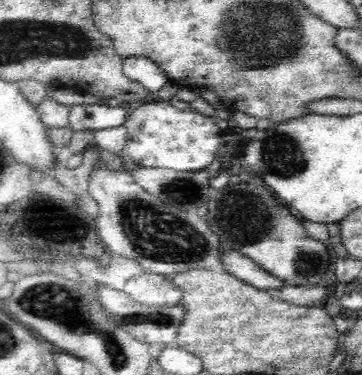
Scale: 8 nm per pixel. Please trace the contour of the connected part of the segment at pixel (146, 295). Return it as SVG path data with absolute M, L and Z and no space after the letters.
M145 273L131 276L122 291L141 304L155 306L177 306L181 304L183 290L172 276Z

